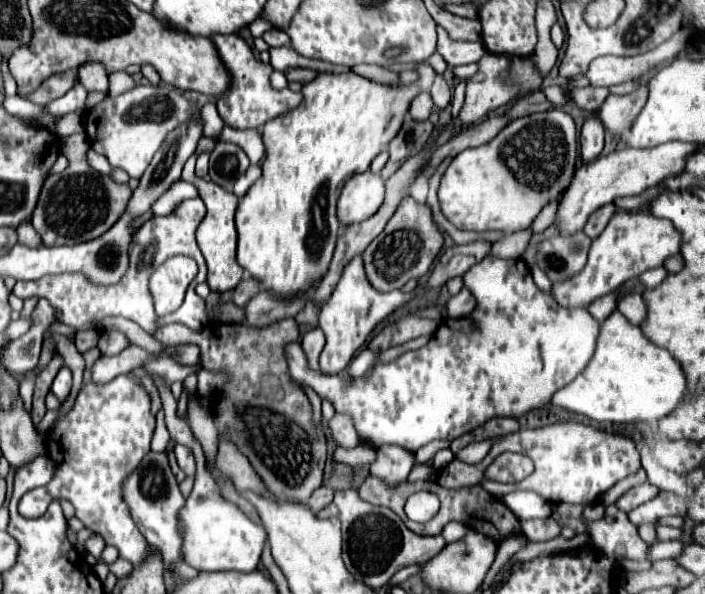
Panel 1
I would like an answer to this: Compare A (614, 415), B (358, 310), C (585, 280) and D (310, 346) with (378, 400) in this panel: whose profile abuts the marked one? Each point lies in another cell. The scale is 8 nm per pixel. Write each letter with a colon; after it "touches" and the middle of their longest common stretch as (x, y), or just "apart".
A: touches (582, 368)
B: touches (333, 374)
C: touches (564, 306)
D: touches (306, 360)

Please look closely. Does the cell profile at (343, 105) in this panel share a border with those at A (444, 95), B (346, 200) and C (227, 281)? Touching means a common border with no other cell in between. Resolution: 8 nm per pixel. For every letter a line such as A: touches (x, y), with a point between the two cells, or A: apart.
A: touches (433, 83)
B: touches (340, 192)
C: touches (236, 238)

